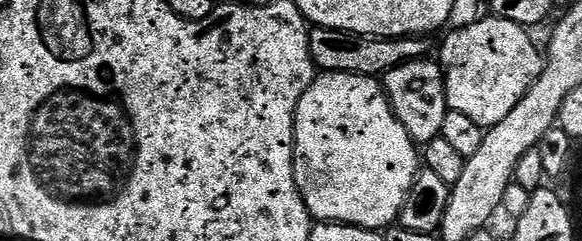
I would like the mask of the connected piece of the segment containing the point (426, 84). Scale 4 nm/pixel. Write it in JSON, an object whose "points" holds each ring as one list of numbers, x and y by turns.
{"points":[[431,58,415,59,398,65,382,76,384,91,388,94,390,105,402,121,406,133,410,133,413,143,423,145,440,138,442,121,446,121,448,98,444,84,444,68]]}

